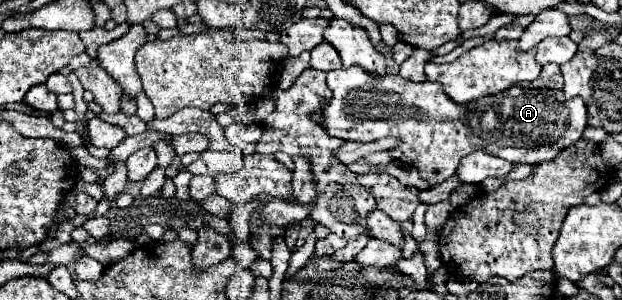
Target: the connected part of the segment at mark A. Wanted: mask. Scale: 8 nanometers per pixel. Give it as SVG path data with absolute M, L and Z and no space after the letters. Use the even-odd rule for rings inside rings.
M351 66L347 70L337 68L327 72L327 86L331 88L333 98L321 110L323 114L321 126L329 136L341 138L347 142L361 142L361 144L395 136L399 138L399 144L393 150L389 150L389 156L407 166L415 166L419 176L427 180L431 186L451 178L455 174L455 168L459 166L459 160L475 150L483 150L493 156L505 156L505 158L509 156L509 160L515 164L539 164L545 160L553 160L561 150L565 150L569 144L581 138L589 120L585 102L579 96L565 100L563 90L551 90L551 88L535 90L535 88L513 86L495 96L485 96L469 104L457 104L447 98L447 94L443 92L443 86L437 82L417 84L401 76L389 76L389 74L371 76L361 66ZM463 106L485 106L485 112L463 108Z

